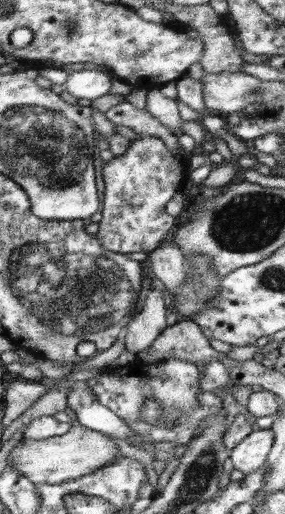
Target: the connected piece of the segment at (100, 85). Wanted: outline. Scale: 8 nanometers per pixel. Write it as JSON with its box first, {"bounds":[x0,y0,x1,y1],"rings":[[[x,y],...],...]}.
{"bounds":[63,69,114,101],"rings":[[[90,69],[74,71],[63,85],[63,93],[69,93],[78,100],[95,101],[108,94],[114,82],[110,73]]]}

